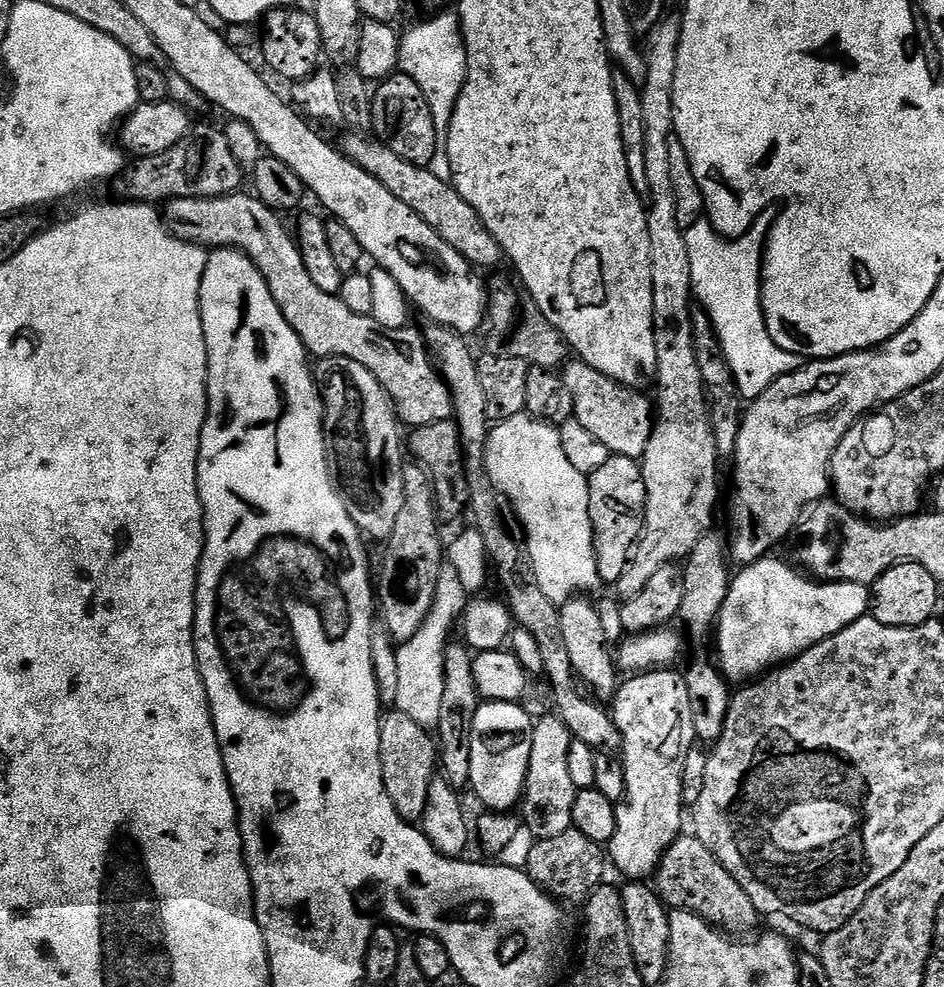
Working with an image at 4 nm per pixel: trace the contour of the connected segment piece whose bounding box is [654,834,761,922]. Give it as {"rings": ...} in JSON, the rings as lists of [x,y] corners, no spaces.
{"rings":[[[681,834],[660,859],[660,866],[654,873],[655,891],[669,909],[693,912],[709,922],[716,920],[757,920],[760,911],[750,902],[746,890],[734,882],[734,878],[724,869],[722,862],[695,836]]]}

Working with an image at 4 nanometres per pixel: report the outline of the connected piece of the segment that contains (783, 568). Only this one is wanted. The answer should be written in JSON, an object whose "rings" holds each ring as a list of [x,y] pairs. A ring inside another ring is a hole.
{"rings":[[[765,558],[757,562],[757,564],[750,564],[739,569],[731,577],[731,584],[729,586],[729,593],[726,594],[725,604],[721,608],[718,629],[715,631],[715,639],[718,638],[720,644],[720,656],[722,660],[718,662],[720,670],[729,681],[744,680],[740,682],[752,682],[757,678],[763,677],[769,670],[775,669],[777,666],[783,665],[789,660],[795,660],[806,650],[810,650],[818,642],[822,642],[826,638],[830,638],[834,634],[838,634],[846,626],[850,626],[856,620],[861,620],[864,616],[869,615],[870,612],[870,592],[865,585],[862,584],[841,584],[839,582],[817,582],[815,579],[809,578],[803,571],[791,568],[788,564],[783,564],[780,560],[772,560],[773,558]]]}

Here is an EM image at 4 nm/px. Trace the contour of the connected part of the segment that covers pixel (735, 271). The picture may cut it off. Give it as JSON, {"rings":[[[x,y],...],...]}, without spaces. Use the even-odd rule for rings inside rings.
{"rings":[[[772,210],[762,213],[746,235],[735,238],[719,236],[706,218],[684,229],[695,299],[712,320],[737,390],[748,402],[758,399],[775,380],[798,371],[802,366],[801,357],[782,350],[782,346],[770,338],[770,330],[764,321],[762,269],[768,234],[773,231],[775,224],[772,223],[778,220],[777,213],[776,216],[774,213]]]}

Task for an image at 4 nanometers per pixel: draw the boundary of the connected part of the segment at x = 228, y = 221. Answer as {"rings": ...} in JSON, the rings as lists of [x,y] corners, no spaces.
{"rings":[[[241,190],[214,200],[178,196],[174,200],[167,201],[162,212],[164,223],[173,236],[191,244],[209,250],[236,248],[239,252],[244,252],[246,258],[250,258],[250,262],[254,262],[254,266],[262,274],[274,302],[278,302],[278,310],[282,310],[282,318],[290,322],[294,334],[298,334],[298,338],[309,353],[313,357],[343,358],[366,366],[366,370],[370,370],[370,374],[374,374],[374,378],[378,378],[378,382],[386,390],[401,425],[409,424],[409,429],[415,430],[422,426],[430,426],[434,422],[453,419],[452,395],[448,384],[440,375],[440,369],[436,367],[429,353],[427,344],[424,343],[421,329],[409,326],[393,328],[389,331],[383,328],[373,316],[354,314],[354,310],[347,308],[346,302],[342,302],[339,295],[331,296],[326,294],[326,290],[318,290],[317,284],[310,279],[310,274],[306,274],[306,262],[302,262],[300,247],[296,244],[289,225],[287,228],[280,221],[283,220],[281,213],[270,210],[255,194],[248,193],[247,196],[246,192]]]}

